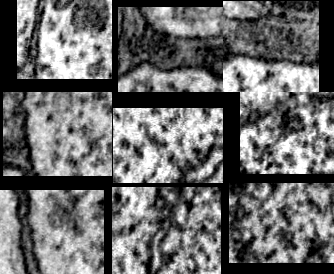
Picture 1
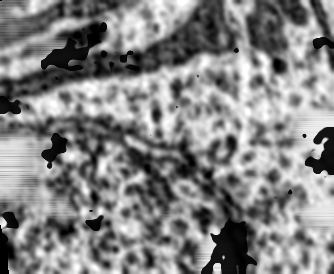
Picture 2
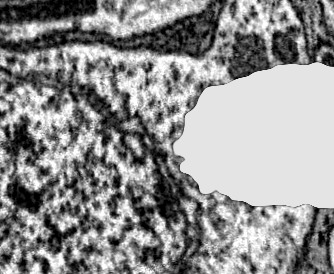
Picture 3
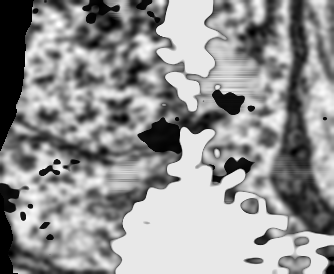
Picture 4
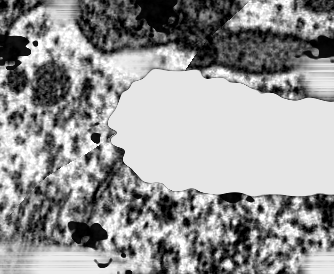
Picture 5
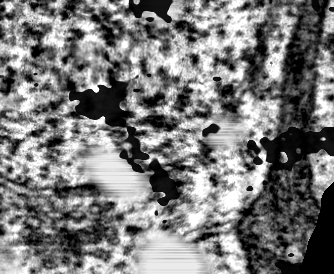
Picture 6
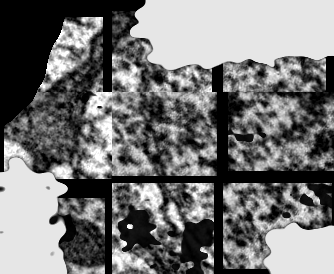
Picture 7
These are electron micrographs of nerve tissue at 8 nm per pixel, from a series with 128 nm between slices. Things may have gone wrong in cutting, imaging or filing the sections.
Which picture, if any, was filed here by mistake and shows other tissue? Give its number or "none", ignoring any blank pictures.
none

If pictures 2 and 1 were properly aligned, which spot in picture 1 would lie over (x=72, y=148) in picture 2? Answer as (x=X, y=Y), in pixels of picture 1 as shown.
(x=305, y=107)

